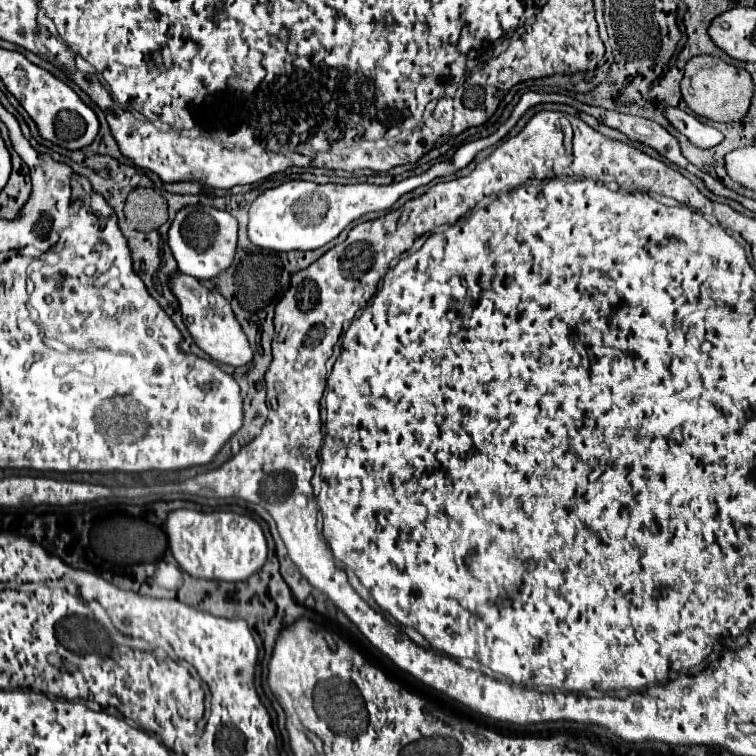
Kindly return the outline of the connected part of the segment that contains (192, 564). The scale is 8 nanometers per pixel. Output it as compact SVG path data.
M173 510L165 522L165 534L173 558L193 578L237 582L255 574L267 562L267 541L259 522L233 510Z

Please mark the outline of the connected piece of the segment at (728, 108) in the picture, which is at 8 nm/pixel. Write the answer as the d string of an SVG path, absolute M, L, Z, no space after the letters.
M695 56L685 64L685 76L681 80L681 94L685 104L699 116L713 122L737 122L751 104L753 80L745 68L737 68L715 56Z

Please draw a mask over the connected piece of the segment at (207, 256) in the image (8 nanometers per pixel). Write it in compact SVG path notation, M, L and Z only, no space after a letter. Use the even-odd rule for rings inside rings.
M189 204L183 206L169 228L167 244L177 260L177 266L181 272L195 276L197 280L209 280L227 270L231 266L237 246L237 220L225 212L217 210L213 206L205 204Z

